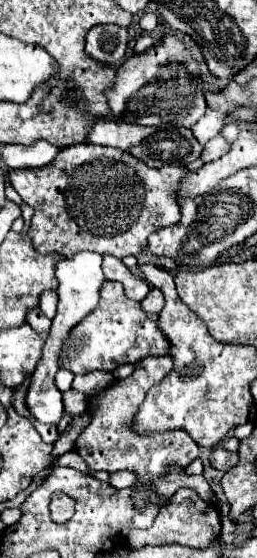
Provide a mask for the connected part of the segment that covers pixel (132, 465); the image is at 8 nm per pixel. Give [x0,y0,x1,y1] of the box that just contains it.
[76,355,200,509]

